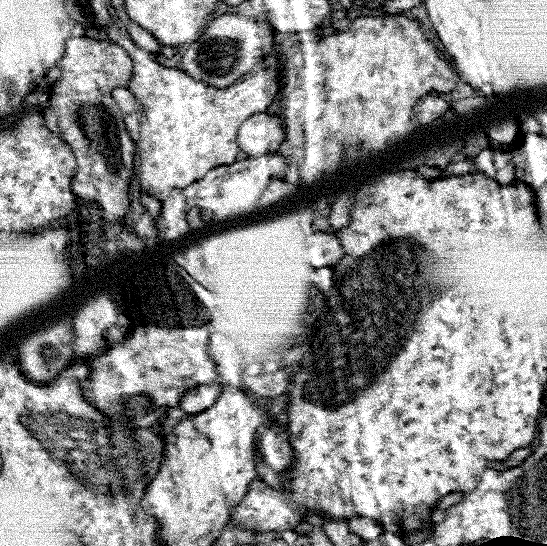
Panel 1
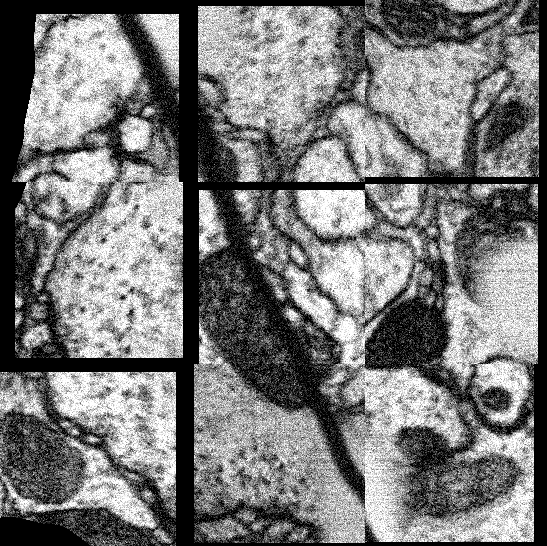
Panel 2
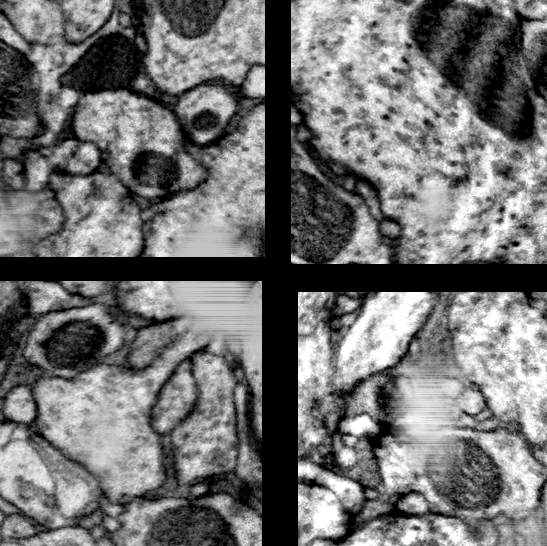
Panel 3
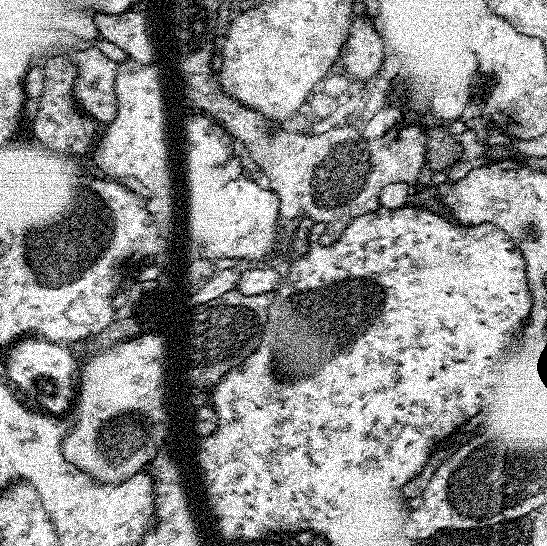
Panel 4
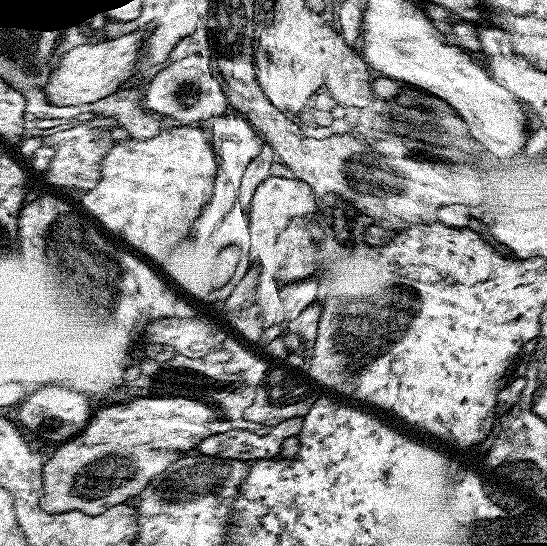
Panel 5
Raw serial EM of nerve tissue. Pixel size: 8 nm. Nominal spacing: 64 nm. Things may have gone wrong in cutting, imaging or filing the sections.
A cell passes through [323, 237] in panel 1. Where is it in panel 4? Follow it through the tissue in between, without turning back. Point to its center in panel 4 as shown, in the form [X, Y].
[253, 282]

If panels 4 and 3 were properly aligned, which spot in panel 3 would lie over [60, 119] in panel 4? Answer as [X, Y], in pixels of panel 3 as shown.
[213, 434]

